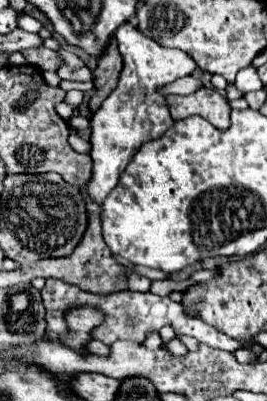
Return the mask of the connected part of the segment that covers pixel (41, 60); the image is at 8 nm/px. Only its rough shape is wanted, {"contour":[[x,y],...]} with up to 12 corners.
{"contour":[[26,49],[26,61],[42,71],[58,71],[64,63],[58,51]]}

